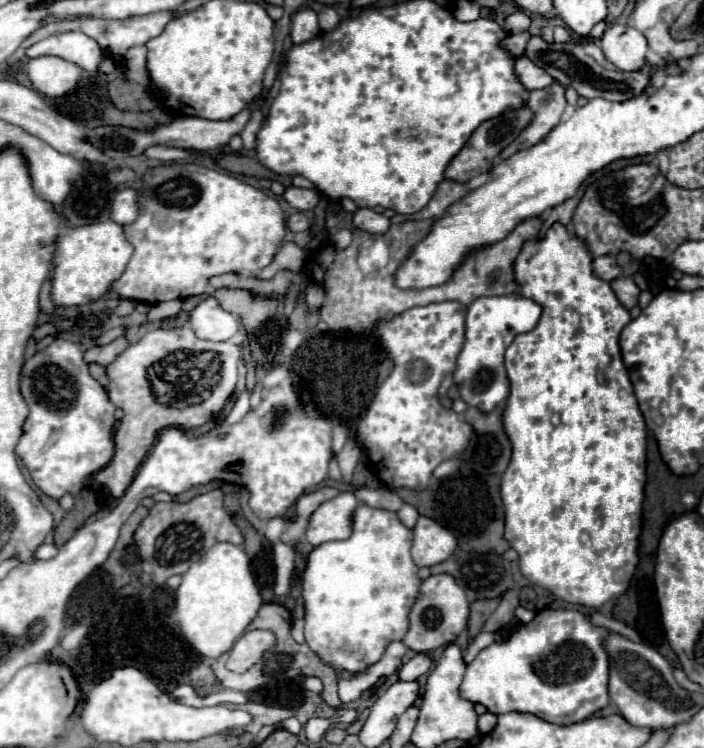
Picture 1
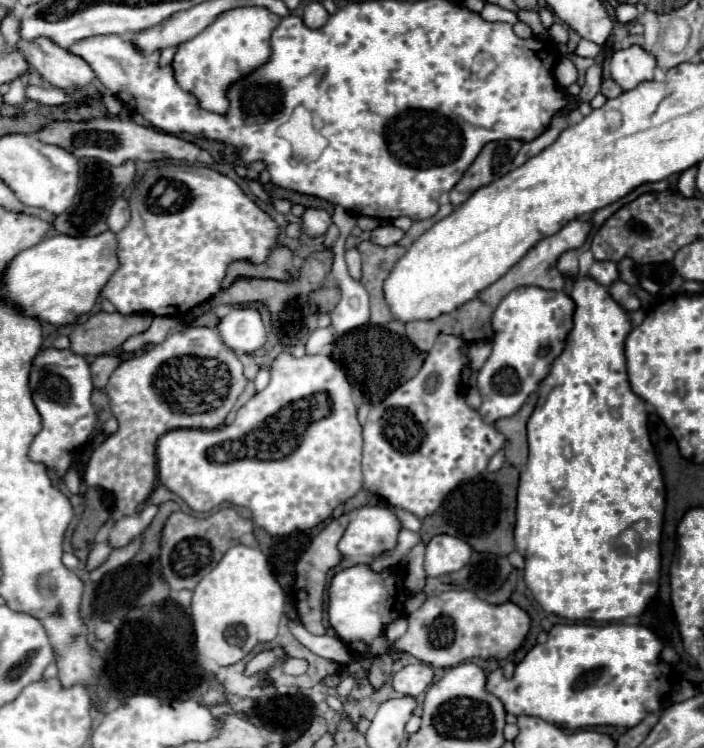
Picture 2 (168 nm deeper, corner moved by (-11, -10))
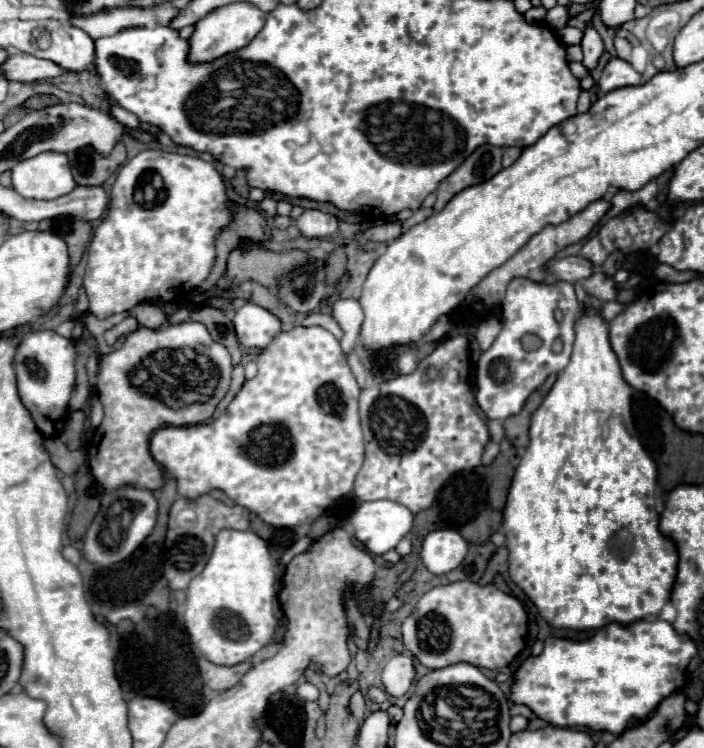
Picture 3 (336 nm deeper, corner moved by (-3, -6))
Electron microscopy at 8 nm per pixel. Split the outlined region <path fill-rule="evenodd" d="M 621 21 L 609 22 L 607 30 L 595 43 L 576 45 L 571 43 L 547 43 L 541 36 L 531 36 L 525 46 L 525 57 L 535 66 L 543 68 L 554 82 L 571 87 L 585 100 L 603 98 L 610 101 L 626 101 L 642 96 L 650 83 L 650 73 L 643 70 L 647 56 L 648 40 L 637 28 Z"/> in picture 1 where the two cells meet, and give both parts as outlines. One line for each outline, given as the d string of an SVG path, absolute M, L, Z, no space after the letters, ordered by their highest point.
M621 21L609 22L607 30L597 40L609 63L622 71L642 71L647 56L648 40L637 28Z
M531 36L525 46L525 57L535 66L543 68L554 82L561 86L571 87L585 100L603 98L610 101L626 101L636 96L642 96L650 83L650 73L647 71L622 71L609 63L597 42L576 45L571 43L547 43L541 36Z

